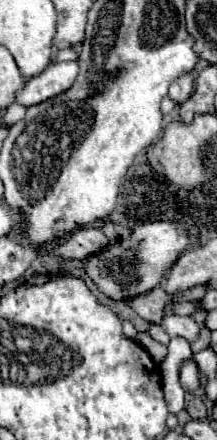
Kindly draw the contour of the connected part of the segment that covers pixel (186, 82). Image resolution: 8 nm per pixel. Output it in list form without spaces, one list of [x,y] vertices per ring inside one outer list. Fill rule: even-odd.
[[[185,74],[185,76],[177,78],[173,82],[173,86],[169,88],[169,98],[175,104],[183,104],[191,94],[193,94],[193,76],[191,74]]]

